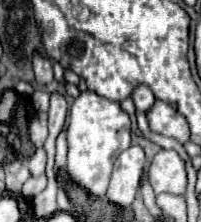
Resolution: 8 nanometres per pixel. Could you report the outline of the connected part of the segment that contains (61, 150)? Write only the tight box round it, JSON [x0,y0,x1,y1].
[55,132,67,170]

